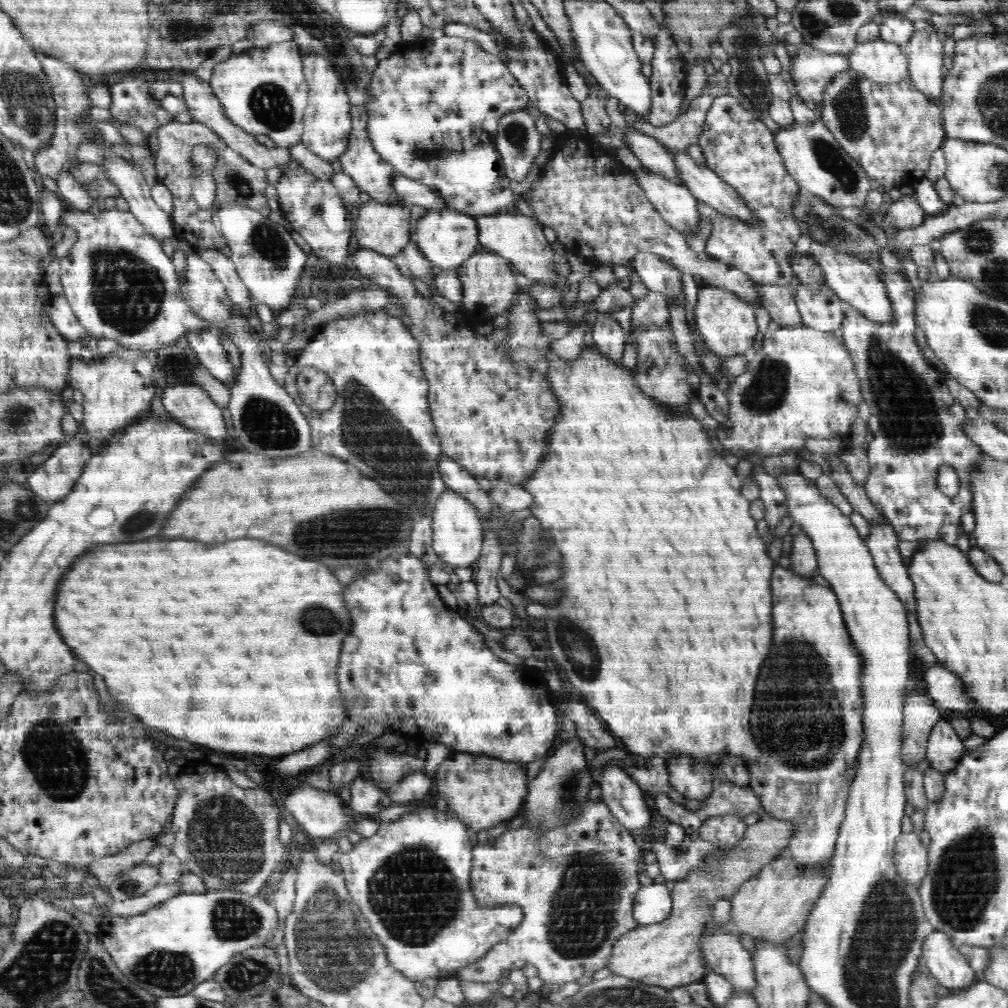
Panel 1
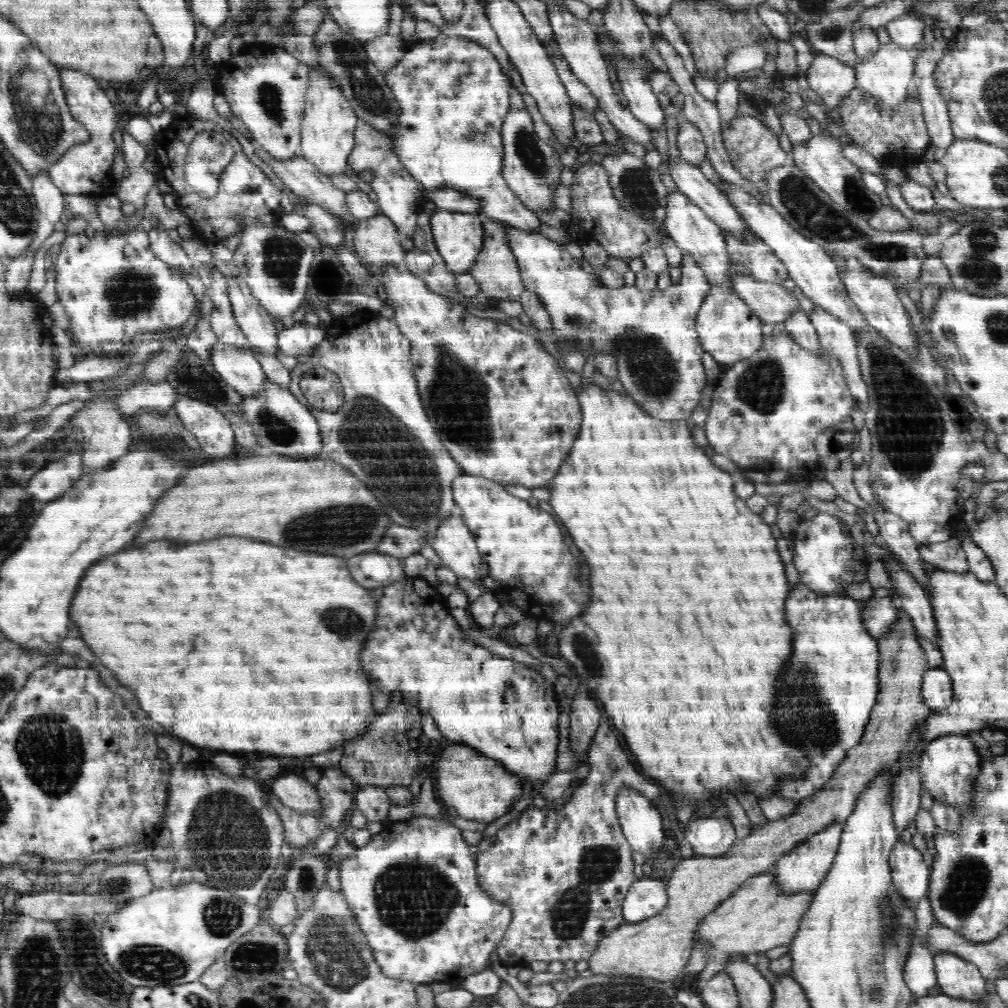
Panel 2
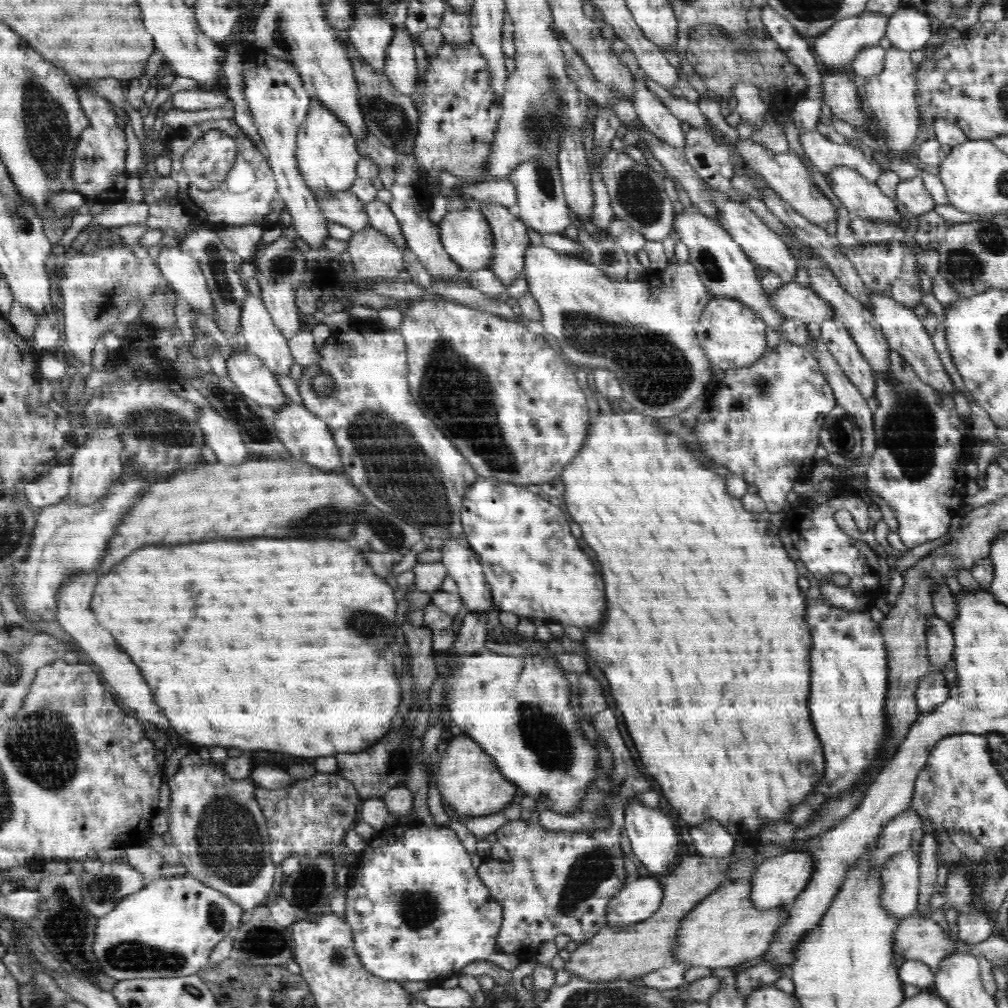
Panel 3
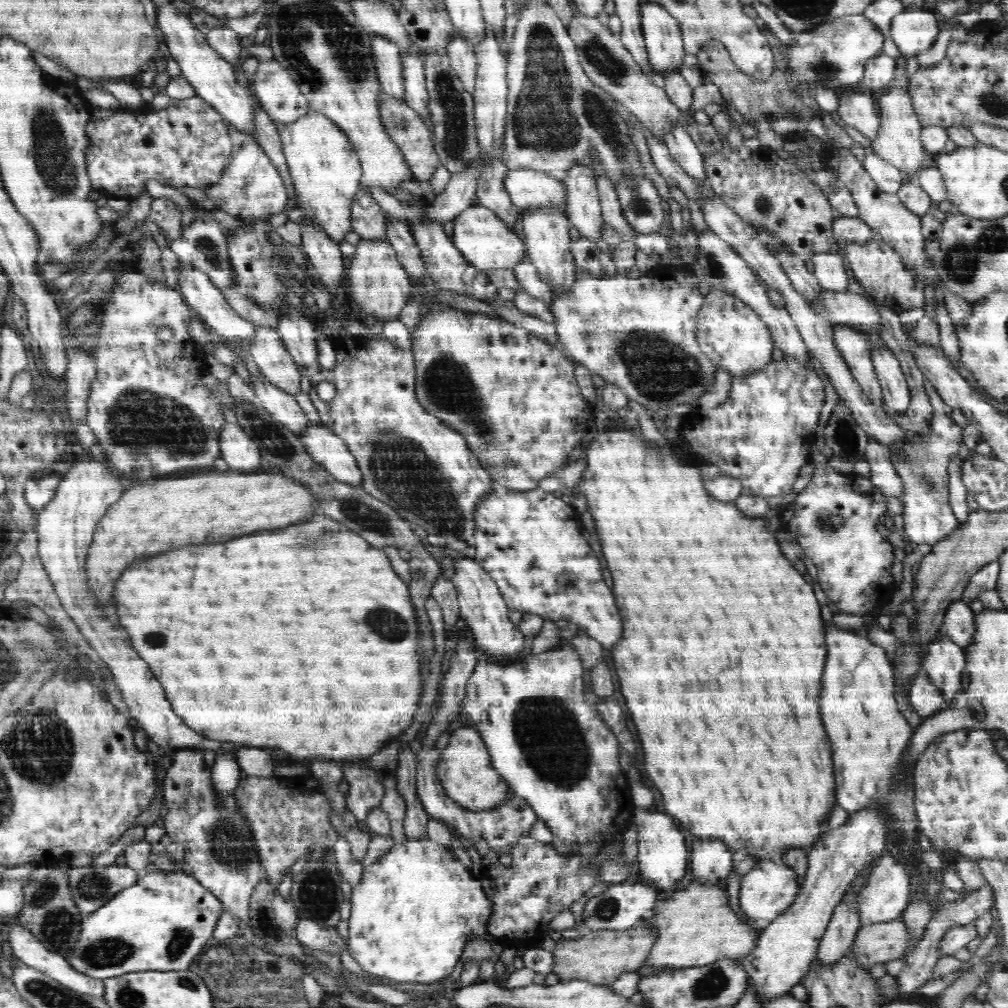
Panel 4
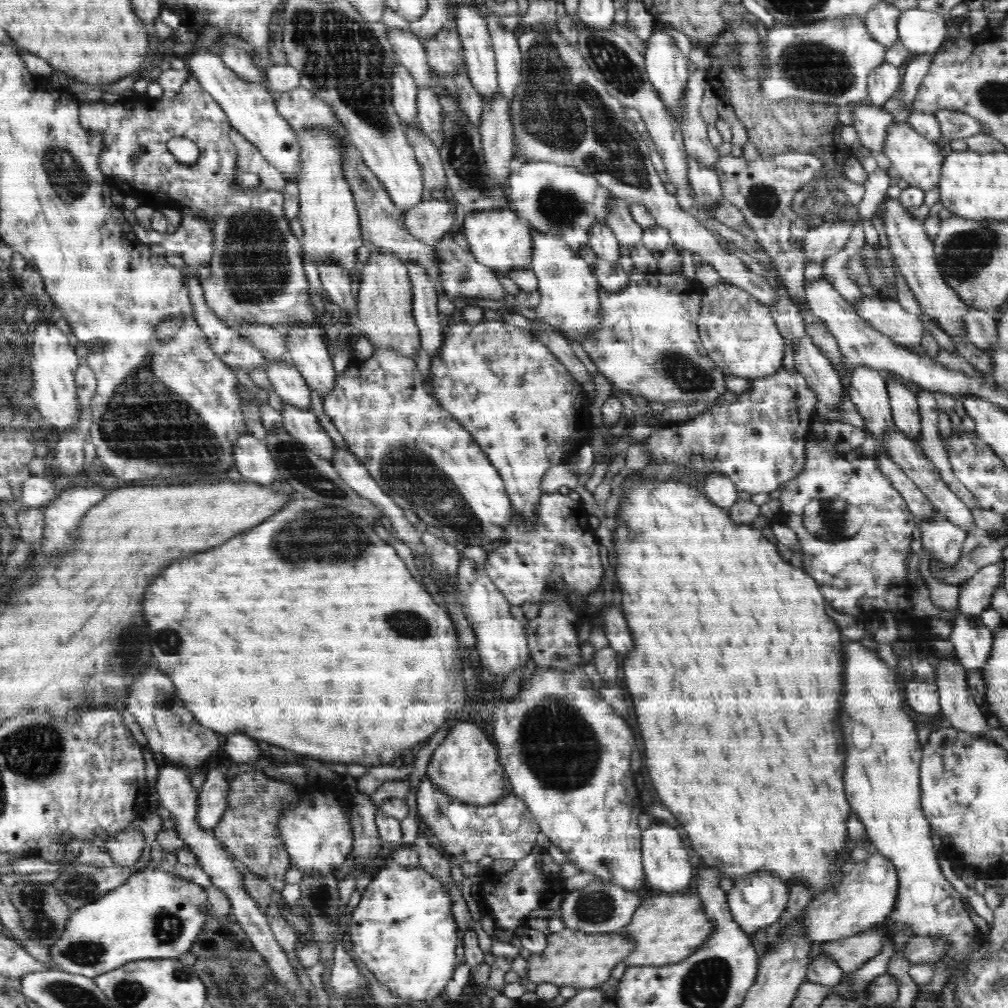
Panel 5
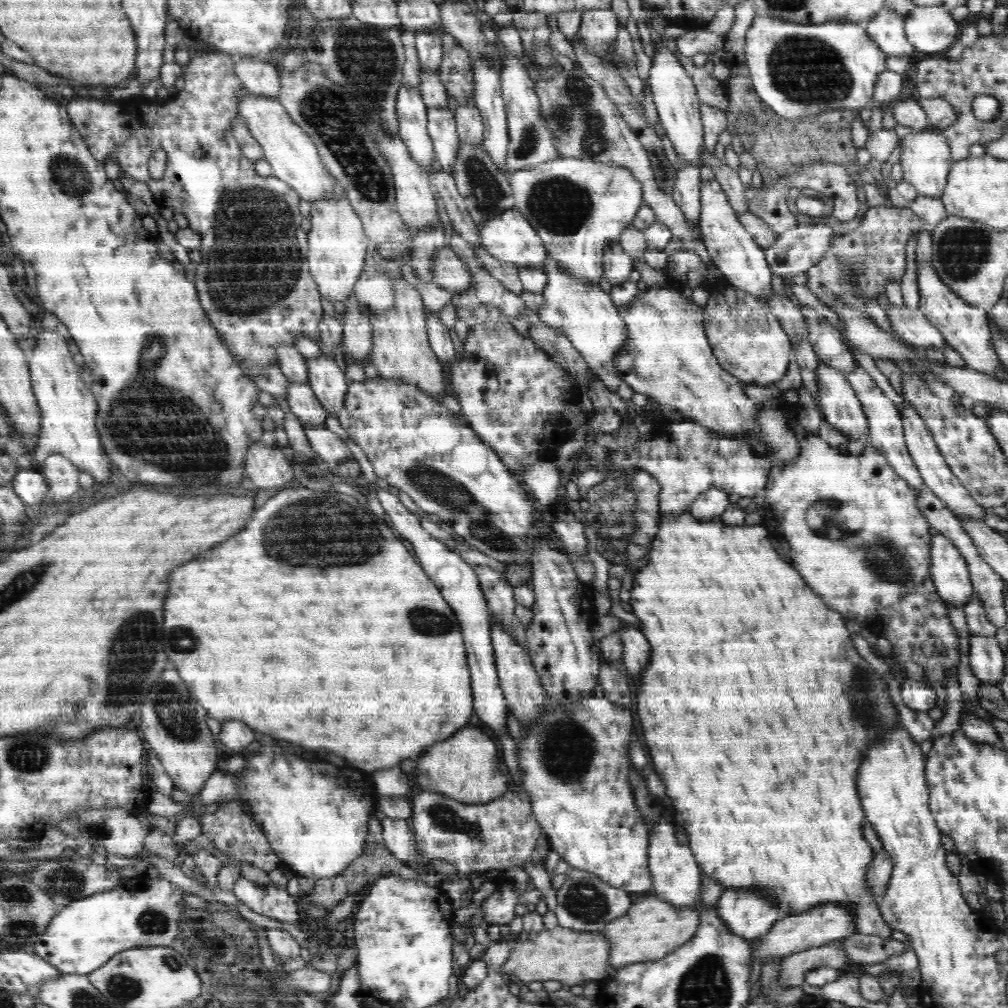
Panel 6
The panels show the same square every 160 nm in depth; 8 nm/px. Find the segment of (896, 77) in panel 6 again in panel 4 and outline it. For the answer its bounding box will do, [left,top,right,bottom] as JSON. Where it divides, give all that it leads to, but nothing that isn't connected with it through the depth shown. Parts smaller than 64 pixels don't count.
[862,50,897,95]

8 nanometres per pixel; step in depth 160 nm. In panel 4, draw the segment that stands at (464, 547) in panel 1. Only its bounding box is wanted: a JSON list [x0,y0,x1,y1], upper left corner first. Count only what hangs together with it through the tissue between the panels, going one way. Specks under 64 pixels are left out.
[451,557,524,657]

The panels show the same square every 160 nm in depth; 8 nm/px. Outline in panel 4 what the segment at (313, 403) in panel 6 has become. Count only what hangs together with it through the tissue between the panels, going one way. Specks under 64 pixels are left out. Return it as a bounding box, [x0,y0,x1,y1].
[246,325,301,396]

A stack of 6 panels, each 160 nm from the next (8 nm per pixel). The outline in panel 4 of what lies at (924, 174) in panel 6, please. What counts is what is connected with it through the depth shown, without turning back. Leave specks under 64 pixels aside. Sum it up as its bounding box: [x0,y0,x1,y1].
[872,54,928,174]

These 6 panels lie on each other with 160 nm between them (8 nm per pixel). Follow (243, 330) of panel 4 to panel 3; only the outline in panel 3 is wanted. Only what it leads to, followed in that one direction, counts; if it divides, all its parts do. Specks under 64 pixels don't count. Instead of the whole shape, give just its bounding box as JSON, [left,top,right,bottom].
[157,246,215,320]

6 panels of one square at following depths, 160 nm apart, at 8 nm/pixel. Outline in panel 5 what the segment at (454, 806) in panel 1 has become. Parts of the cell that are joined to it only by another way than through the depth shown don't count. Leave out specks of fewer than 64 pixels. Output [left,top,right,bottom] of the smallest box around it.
[427,721,504,804]

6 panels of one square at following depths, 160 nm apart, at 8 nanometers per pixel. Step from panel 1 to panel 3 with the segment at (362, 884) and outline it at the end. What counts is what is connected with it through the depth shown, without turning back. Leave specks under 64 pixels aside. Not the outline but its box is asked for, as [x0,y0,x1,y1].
[342,822,520,983]

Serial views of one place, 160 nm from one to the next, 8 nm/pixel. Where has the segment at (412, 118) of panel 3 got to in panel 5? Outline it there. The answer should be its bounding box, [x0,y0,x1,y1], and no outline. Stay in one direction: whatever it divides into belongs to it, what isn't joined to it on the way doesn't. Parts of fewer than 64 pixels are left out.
[404,125,450,191]

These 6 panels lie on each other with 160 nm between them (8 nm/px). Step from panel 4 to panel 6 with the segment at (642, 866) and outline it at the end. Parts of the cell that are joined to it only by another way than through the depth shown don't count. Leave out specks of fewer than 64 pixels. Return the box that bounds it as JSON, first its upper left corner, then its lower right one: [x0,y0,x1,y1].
[648,812,701,906]

